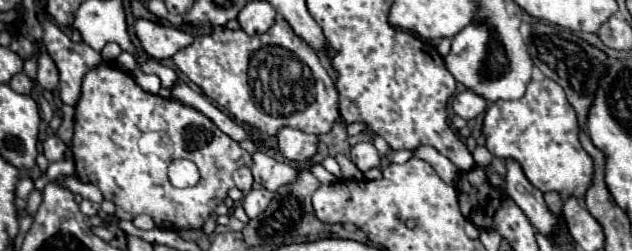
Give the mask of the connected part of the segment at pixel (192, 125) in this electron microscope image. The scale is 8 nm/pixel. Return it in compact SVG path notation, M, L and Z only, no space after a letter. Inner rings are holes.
M109 61L87 71L83 77L81 99L75 105L73 159L75 159L75 167L77 167L75 175L83 183L97 185L101 189L103 197L117 205L115 215L119 219L135 219L137 215L145 213L145 215L155 219L157 227L175 229L175 231L201 229L203 223L209 219L211 211L223 203L223 199L227 197L227 191L231 187L235 187L233 173L239 167L243 167L243 165L251 167L251 163L253 163L251 155L247 151L243 151L239 147L239 143L233 141L229 135L219 131L217 125L209 117L205 117L201 111L197 111L191 105L185 105L179 99L165 99L161 95L153 95L153 93L143 91L127 71L123 71L121 67L117 67L115 63L109 63ZM147 131L161 131L161 133L169 135L169 139L173 143L171 161L173 159L189 159L197 165L201 179L195 187L187 187L187 189L173 187L169 181L169 175L167 175L167 167L171 161L141 155L137 141Z

